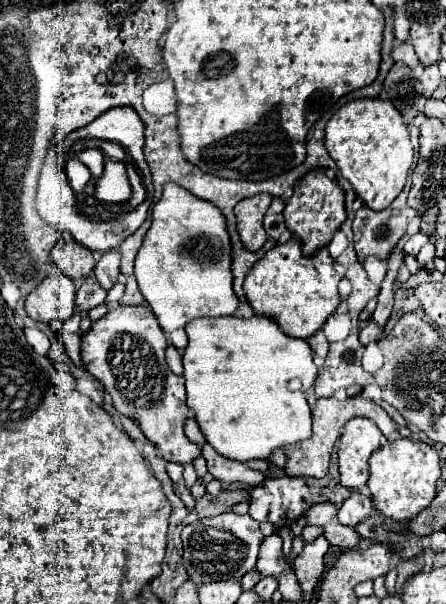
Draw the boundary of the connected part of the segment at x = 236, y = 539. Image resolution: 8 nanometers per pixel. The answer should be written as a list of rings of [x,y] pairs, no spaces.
[[[222,513],[208,519],[198,519],[184,527],[182,543],[184,543],[184,569],[190,575],[190,581],[196,585],[226,581],[226,579],[242,579],[248,571],[256,567],[258,549],[264,535],[258,529],[260,523],[250,515]]]

